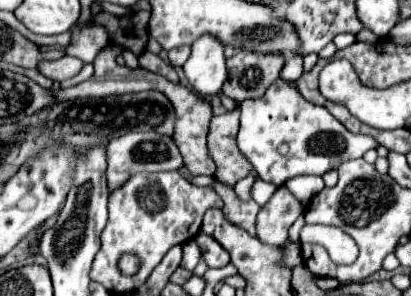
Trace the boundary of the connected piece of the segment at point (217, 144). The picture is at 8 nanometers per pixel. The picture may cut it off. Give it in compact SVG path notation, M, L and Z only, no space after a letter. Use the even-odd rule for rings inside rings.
M239 110L225 112L221 116L213 116L209 128L209 154L217 164L215 178L227 186L235 186L241 178L251 172L251 164L237 148L237 132L239 132Z

